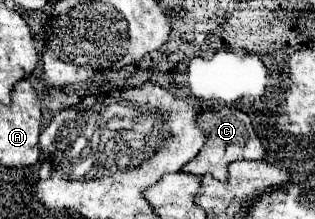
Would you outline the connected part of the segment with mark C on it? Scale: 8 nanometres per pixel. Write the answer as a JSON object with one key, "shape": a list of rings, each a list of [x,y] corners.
{"shape":[[[210,109],[198,115],[198,127],[206,133],[206,143],[186,167],[182,167],[182,173],[194,173],[194,175],[212,175],[218,181],[228,179],[228,163],[240,161],[240,159],[264,159],[264,147],[260,139],[254,133],[254,127],[250,123],[250,117],[238,109]]]}

